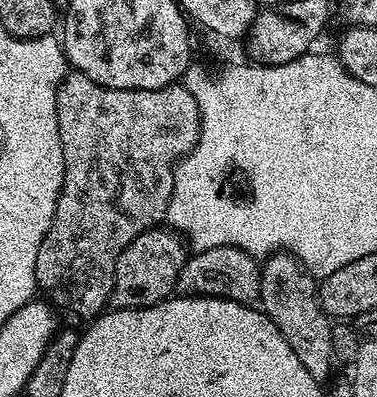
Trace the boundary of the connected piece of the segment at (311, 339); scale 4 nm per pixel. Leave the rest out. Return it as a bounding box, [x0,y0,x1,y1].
[260,251,334,381]

